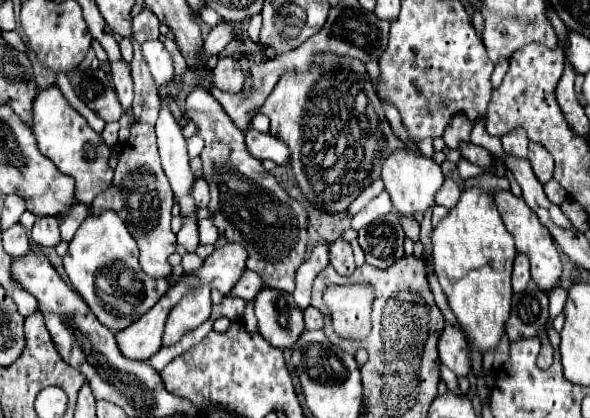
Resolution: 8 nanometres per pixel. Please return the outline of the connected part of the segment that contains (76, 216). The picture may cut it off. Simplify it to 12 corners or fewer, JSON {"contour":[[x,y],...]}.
{"contour":[[76,204],[60,218],[62,240],[70,242],[80,222],[88,216],[88,206]]}

